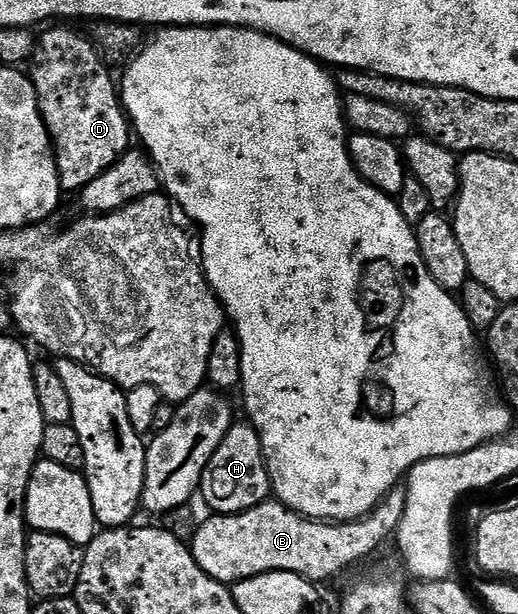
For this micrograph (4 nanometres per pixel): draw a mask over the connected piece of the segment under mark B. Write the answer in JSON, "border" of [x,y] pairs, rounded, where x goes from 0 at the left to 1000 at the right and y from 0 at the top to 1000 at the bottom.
{"border":[[[766,792],[747,801],[737,818],[716,834],[697,839],[693,847],[670,850],[620,850],[598,847],[575,834],[558,831],[539,818],[512,818],[490,824],[481,834],[454,834],[442,840],[423,837],[403,839],[403,847],[384,855],[367,884],[371,907],[390,922],[394,933],[413,941],[425,951],[442,954],[461,945],[490,941],[515,932],[566,932],[583,941],[604,948],[641,945],[654,932],[670,928],[678,919],[708,909],[716,899],[726,899],[747,879],[755,881],[764,871],[776,850],[776,837],[784,837],[784,800]]]}

